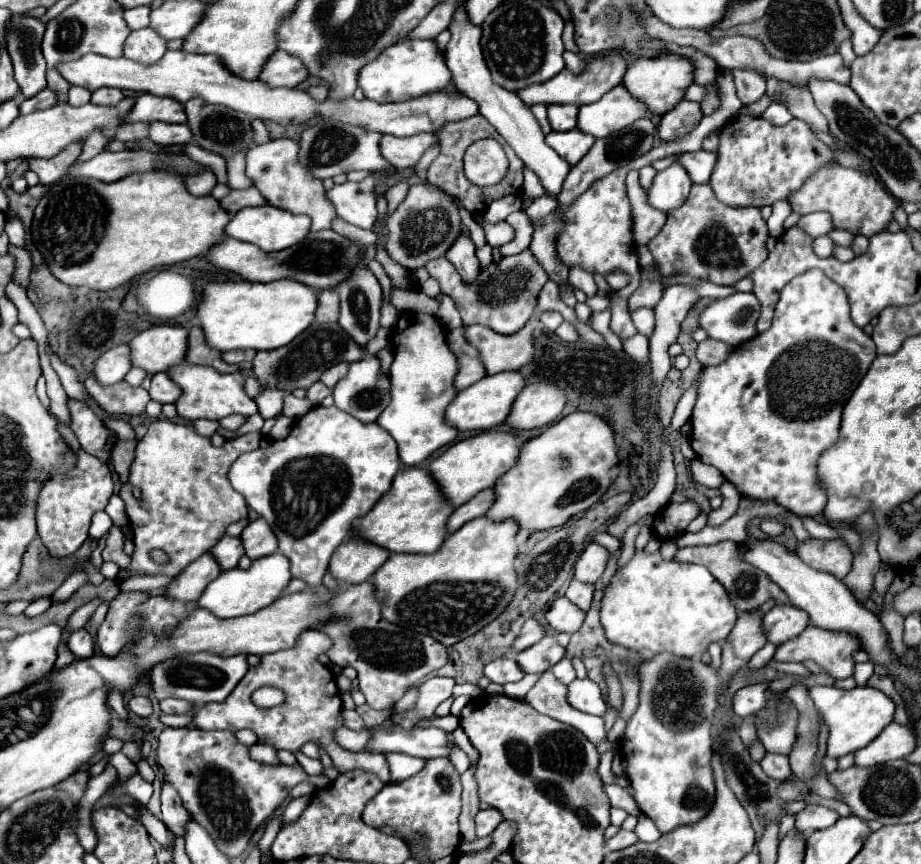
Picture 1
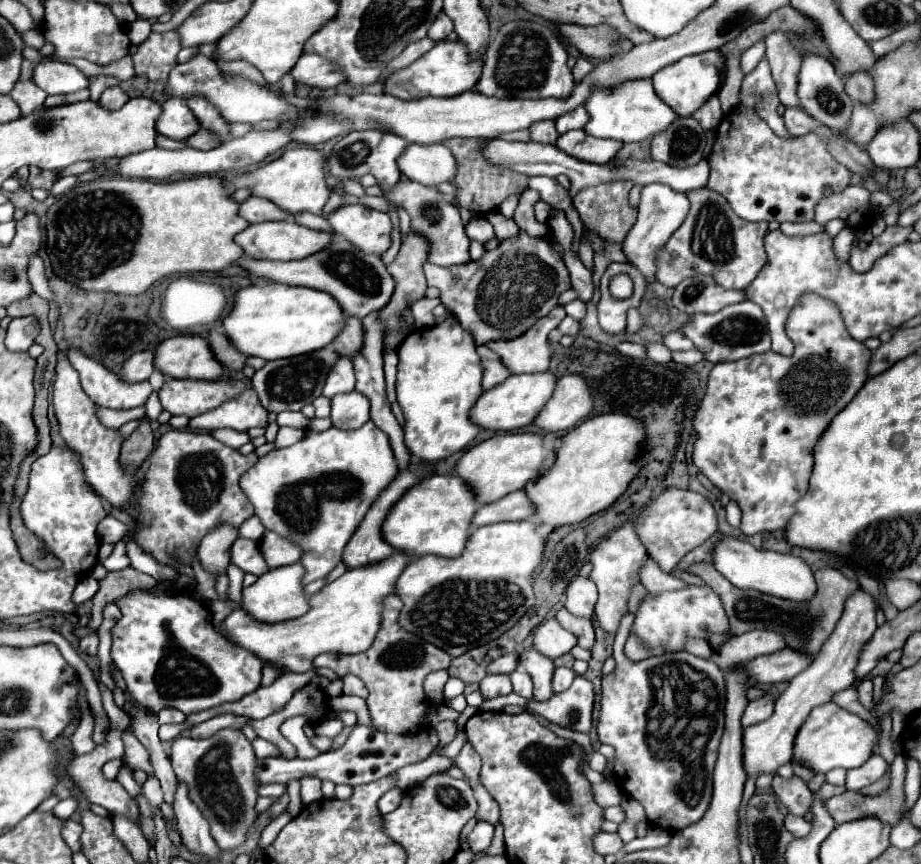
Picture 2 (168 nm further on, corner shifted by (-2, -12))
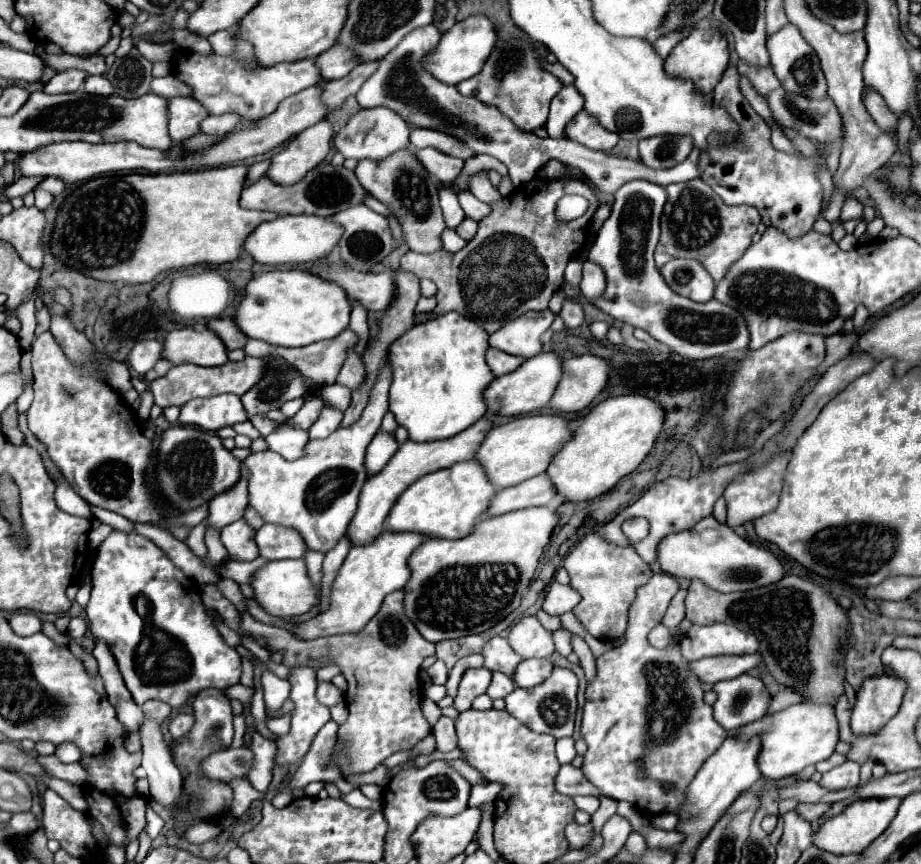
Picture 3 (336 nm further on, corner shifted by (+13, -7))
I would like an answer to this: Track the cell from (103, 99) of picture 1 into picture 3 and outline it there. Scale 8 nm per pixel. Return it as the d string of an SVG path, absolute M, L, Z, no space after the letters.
M90 75L86 79L86 83L84 83L84 91L92 93L92 95L108 97L108 95L114 93L114 87L112 87L112 83L104 75Z

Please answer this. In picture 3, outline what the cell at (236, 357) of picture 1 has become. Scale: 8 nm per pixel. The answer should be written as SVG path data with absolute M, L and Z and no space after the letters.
M346 329L346 331L342 331L342 333L340 333L338 337L334 337L334 339L316 341L316 343L310 343L310 345L306 345L306 347L298 347L298 349L274 347L274 345L270 345L270 343L266 345L266 341L250 339L250 343L248 343L248 347L244 347L244 351L246 351L246 355L250 355L250 357L262 357L262 355L264 355L264 357L268 357L268 355L280 357L280 355L284 355L284 359L290 361L298 371L302 371L316 387L326 387L326 385L332 385L332 383L336 381L336 373L340 371L340 367L342 367L346 355L348 355L348 351L350 351L352 347L356 347L358 341L360 341L358 335L356 335L352 329Z

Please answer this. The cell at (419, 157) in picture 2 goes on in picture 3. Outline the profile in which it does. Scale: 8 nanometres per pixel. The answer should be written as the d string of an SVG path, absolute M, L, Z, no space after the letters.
M420 149L420 151L416 151L416 155L420 157L420 161L428 169L428 173L436 175L436 179L440 183L444 183L444 185L452 183L460 175L460 171L464 167L462 159L438 153L436 149Z

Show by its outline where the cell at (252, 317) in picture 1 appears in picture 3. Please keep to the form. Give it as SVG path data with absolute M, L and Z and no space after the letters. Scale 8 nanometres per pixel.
M276 269L276 271L268 271L268 273L254 277L246 285L242 303L238 305L234 319L238 327L242 329L242 333L246 333L246 337L250 339L262 339L262 341L268 341L272 345L282 345L282 347L304 347L314 341L332 339L340 335L350 323L350 311L352 311L350 299L340 285L316 273L310 273L306 269L286 269L286 271Z

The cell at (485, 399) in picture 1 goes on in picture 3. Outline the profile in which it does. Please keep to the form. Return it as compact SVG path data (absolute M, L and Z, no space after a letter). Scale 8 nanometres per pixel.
M550 351L550 353L540 353L538 357L524 361L524 365L520 365L520 369L508 373L508 375L496 377L484 391L488 409L494 413L500 413L500 415L506 415L506 417L540 411L542 407L546 407L550 403L550 399L560 383L562 365L564 365L562 355L556 351Z

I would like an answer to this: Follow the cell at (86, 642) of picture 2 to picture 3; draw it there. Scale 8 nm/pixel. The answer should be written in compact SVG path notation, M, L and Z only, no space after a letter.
M72 617L72 619L70 619L70 627L68 627L68 637L70 637L70 639L80 639L80 637L84 637L86 629L88 629L86 619L82 619L82 617Z

